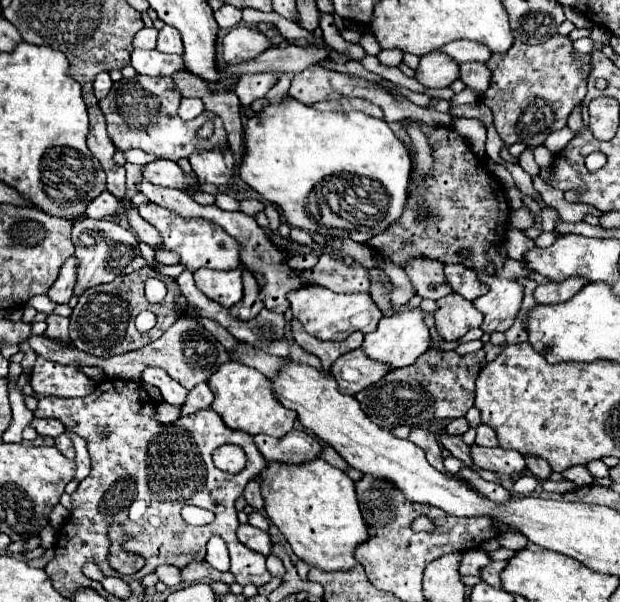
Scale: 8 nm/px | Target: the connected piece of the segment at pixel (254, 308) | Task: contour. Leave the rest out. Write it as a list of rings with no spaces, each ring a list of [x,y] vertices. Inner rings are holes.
[[[243,270],[243,286],[245,286],[243,302],[231,306],[229,312],[231,312],[231,316],[235,316],[239,320],[251,320],[263,310],[263,302],[259,300],[259,284],[257,284],[255,276],[247,270]]]

